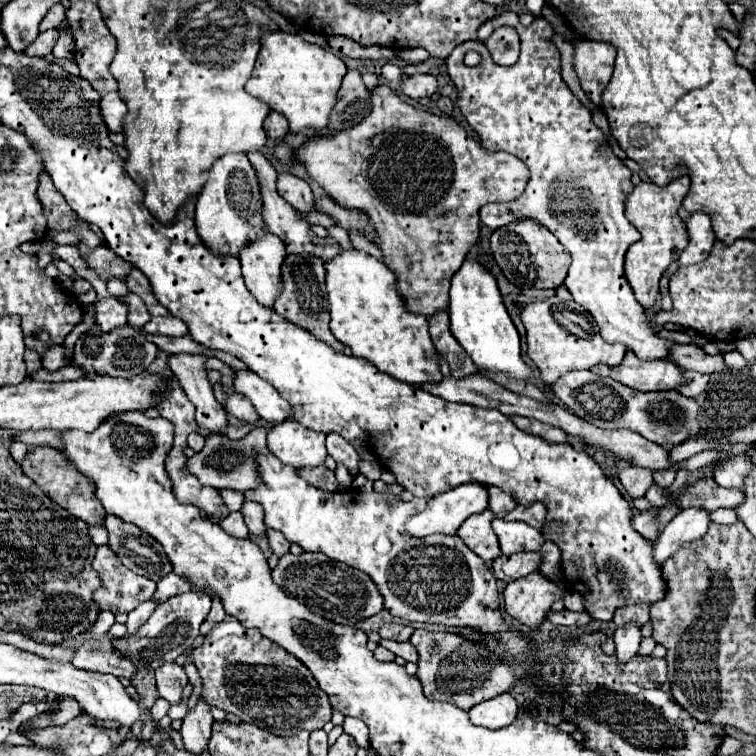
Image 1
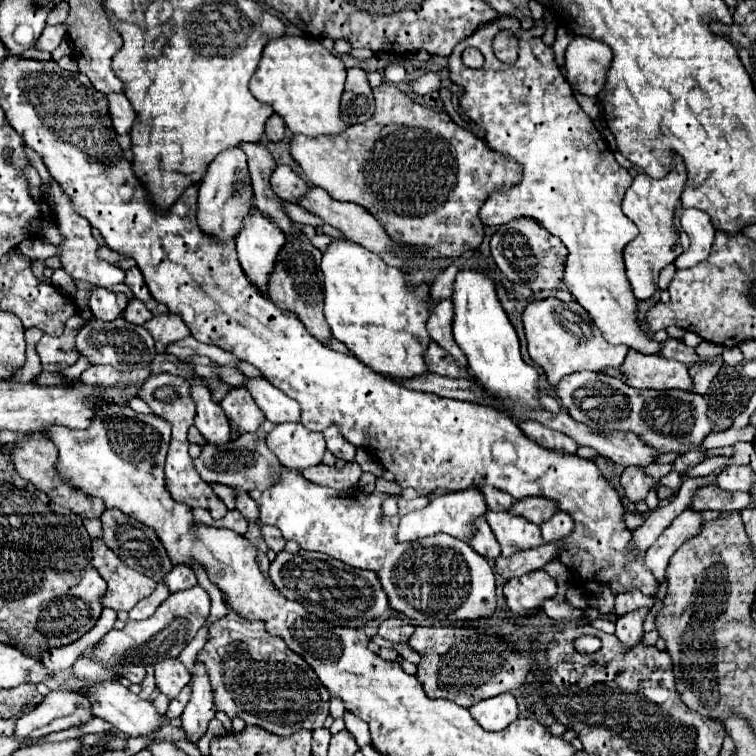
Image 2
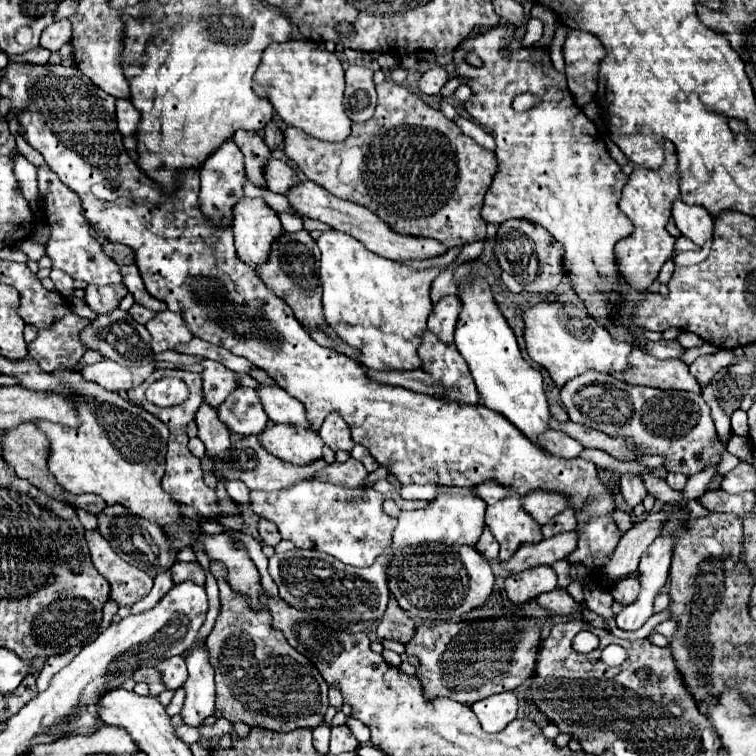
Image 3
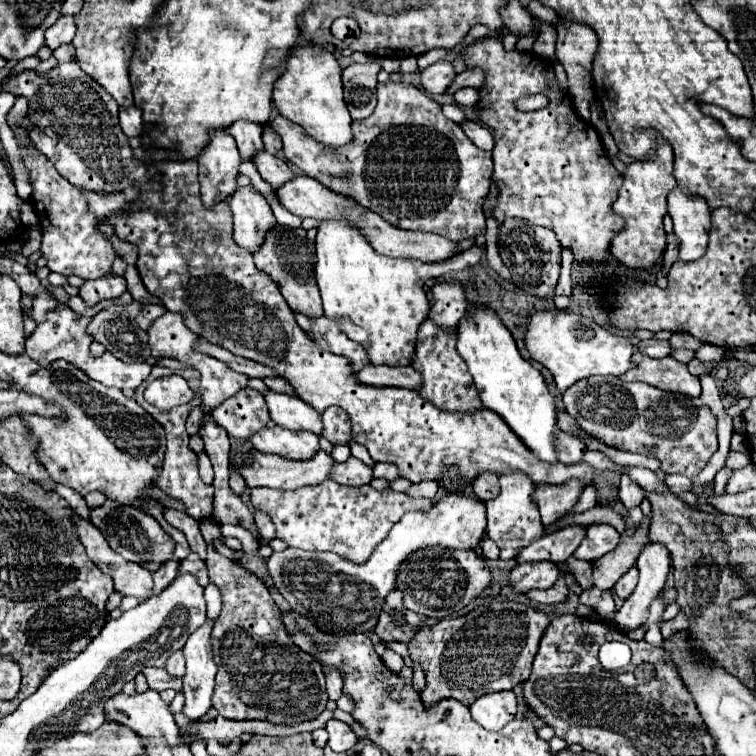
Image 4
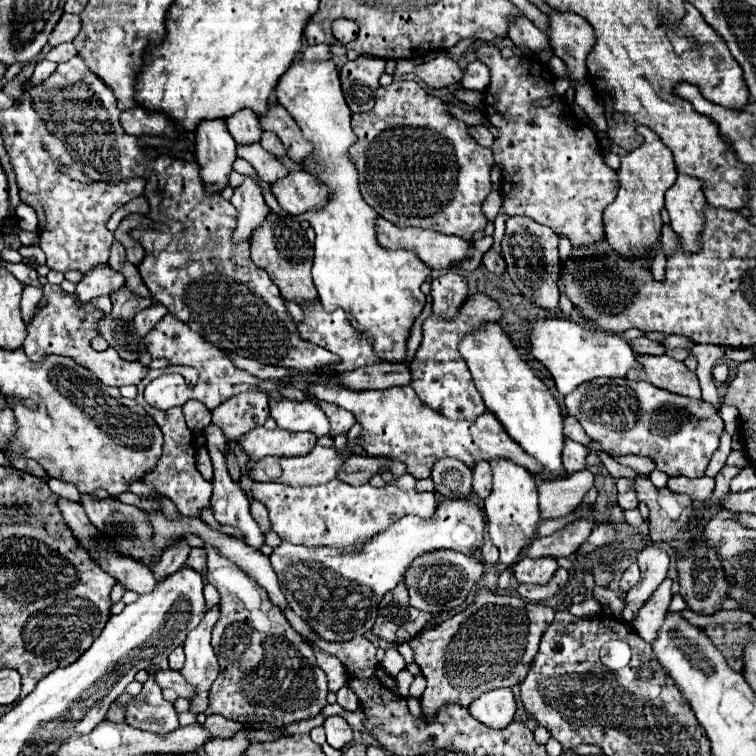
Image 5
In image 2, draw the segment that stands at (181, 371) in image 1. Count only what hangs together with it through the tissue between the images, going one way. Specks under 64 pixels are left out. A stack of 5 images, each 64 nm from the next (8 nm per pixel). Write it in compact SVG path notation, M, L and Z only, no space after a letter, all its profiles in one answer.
M196 378L196 384L192 384L192 398L196 402L196 428L204 436L206 444L212 446L224 446L230 440L230 422L224 416L222 408L210 400L208 388L202 384L200 378Z

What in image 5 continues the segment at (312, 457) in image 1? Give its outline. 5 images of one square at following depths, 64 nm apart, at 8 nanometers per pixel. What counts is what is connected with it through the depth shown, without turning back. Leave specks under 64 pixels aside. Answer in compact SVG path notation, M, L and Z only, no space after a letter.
M260 426L252 428L252 432L246 432L246 436L238 440L238 444L250 460L262 460L266 456L304 456L316 446L316 436L308 432L292 434L282 428L266 430L264 426Z

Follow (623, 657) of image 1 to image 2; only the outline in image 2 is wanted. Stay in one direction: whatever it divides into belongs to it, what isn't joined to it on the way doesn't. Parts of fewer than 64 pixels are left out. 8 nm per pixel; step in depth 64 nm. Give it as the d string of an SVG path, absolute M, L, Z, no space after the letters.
M638 608L634 612L628 612L616 620L616 636L624 646L634 646L638 640L642 640L642 626L648 616L648 608Z

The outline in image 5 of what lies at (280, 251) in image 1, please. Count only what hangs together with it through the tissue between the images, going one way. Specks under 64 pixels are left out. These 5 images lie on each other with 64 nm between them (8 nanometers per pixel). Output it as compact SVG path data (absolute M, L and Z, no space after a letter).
M244 176L244 182L234 188L234 196L230 200L238 210L238 228L234 230L234 240L240 242L250 238L254 228L266 218L268 206L264 202L264 194L252 176Z

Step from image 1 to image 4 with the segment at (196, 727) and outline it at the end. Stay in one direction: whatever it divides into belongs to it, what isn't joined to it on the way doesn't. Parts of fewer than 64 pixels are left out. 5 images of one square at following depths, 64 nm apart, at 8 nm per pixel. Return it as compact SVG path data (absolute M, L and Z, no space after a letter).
M208 620L198 628L184 646L186 656L186 674L184 674L184 696L186 706L184 714L190 720L200 720L212 706L212 690L214 690L214 676L216 676L216 664L210 648L210 632L212 632L214 620Z

